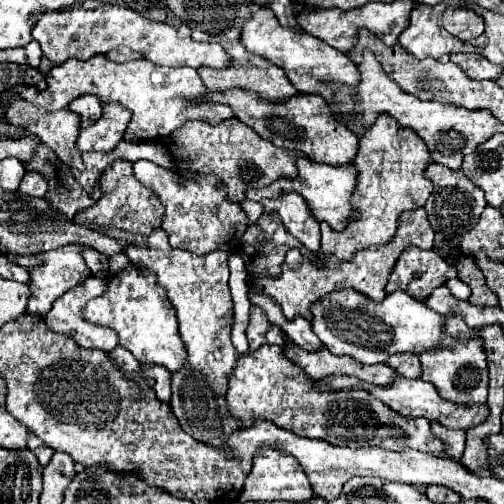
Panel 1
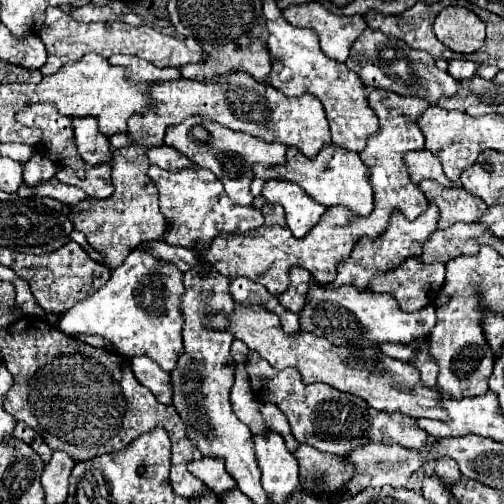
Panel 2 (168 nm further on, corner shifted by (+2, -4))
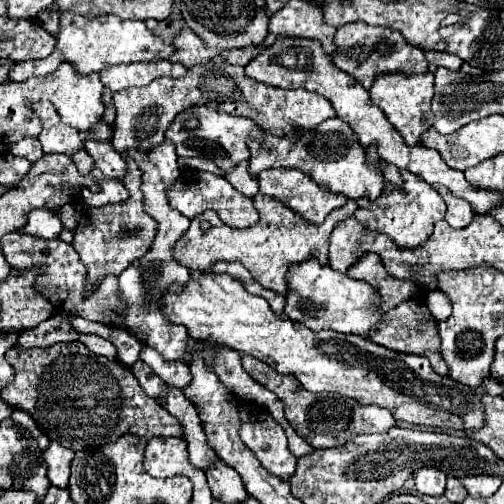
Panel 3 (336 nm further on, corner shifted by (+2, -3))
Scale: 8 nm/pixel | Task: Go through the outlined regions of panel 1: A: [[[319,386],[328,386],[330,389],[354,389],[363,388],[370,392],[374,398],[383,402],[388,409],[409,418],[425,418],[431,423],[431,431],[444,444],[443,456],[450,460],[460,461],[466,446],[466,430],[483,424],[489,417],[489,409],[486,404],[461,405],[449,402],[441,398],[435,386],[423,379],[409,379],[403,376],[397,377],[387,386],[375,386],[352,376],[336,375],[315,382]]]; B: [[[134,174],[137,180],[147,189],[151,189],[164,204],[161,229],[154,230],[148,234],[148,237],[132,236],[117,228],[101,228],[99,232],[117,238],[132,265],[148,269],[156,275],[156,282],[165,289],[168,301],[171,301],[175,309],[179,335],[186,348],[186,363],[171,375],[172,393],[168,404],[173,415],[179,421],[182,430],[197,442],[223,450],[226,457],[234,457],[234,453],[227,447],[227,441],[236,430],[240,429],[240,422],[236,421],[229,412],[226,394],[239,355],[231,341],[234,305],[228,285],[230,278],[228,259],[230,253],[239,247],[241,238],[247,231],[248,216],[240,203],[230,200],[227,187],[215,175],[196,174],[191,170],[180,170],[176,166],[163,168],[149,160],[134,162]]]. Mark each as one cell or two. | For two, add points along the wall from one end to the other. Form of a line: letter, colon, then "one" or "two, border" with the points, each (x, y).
A: two, border (431, 423), (437, 421), (446, 426), (465, 430)
B: two, border (161, 229), (172, 247), (187, 249), (199, 255), (213, 249), (223, 249), (229, 253)

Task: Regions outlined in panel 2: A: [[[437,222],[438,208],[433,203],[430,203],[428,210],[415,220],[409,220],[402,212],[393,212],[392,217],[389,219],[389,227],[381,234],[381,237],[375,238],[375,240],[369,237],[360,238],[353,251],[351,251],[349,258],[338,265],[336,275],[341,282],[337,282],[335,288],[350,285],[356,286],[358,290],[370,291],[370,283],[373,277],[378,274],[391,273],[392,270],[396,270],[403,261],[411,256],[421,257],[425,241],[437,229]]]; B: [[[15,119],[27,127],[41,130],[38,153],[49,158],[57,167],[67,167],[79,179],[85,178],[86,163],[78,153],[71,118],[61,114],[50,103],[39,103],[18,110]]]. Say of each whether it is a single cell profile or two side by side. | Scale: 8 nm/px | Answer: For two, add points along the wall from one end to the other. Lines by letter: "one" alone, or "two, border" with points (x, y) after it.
A: one
B: one

